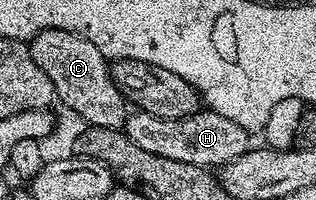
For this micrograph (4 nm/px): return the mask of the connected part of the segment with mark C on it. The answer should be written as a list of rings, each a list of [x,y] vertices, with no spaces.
[[[47,28],[32,37],[28,49],[34,62],[42,66],[46,78],[50,78],[55,99],[60,100],[61,105],[78,111],[89,125],[123,129],[124,122],[130,115],[130,108],[114,82],[108,57],[102,54],[102,50],[98,50],[98,46],[94,46],[94,42],[82,38],[76,32],[67,32],[61,28]]]

